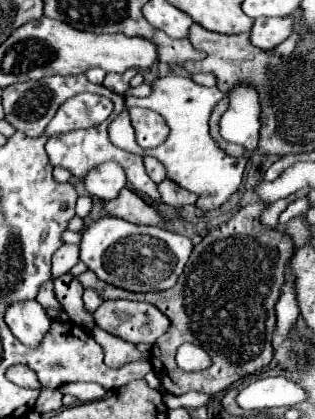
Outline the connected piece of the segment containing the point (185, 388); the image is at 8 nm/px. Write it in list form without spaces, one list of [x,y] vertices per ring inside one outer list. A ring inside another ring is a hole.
[[[264,202],[245,205],[227,223],[209,231],[193,249],[179,283],[171,291],[135,295],[99,281],[93,271],[85,271],[77,277],[83,289],[95,289],[103,301],[147,301],[169,317],[169,331],[159,337],[151,349],[151,365],[167,393],[185,395],[189,391],[201,391],[217,395],[241,377],[257,373],[271,363],[275,301],[285,283],[283,273],[295,245],[285,233],[267,229],[259,223],[259,215],[266,207]],[[185,341],[205,347],[211,357],[211,367],[195,373],[179,369],[175,355]]]

